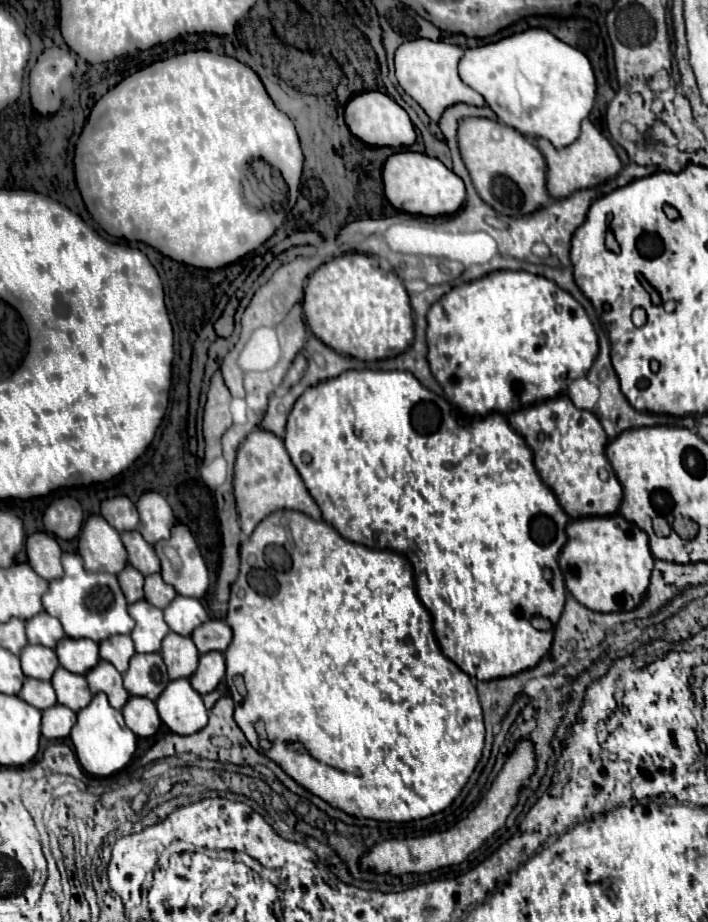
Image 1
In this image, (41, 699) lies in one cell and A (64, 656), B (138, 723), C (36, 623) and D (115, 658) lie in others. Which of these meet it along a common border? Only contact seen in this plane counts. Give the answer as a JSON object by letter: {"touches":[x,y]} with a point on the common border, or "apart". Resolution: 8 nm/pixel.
{"A":"apart","B":"apart","C":"apart","D":"apart"}

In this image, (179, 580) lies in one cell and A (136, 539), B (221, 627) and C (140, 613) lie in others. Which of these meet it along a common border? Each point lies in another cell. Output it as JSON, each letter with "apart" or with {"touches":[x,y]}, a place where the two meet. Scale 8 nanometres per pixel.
{"A":{"touches":[158,558]},"B":"apart","C":"apart"}

